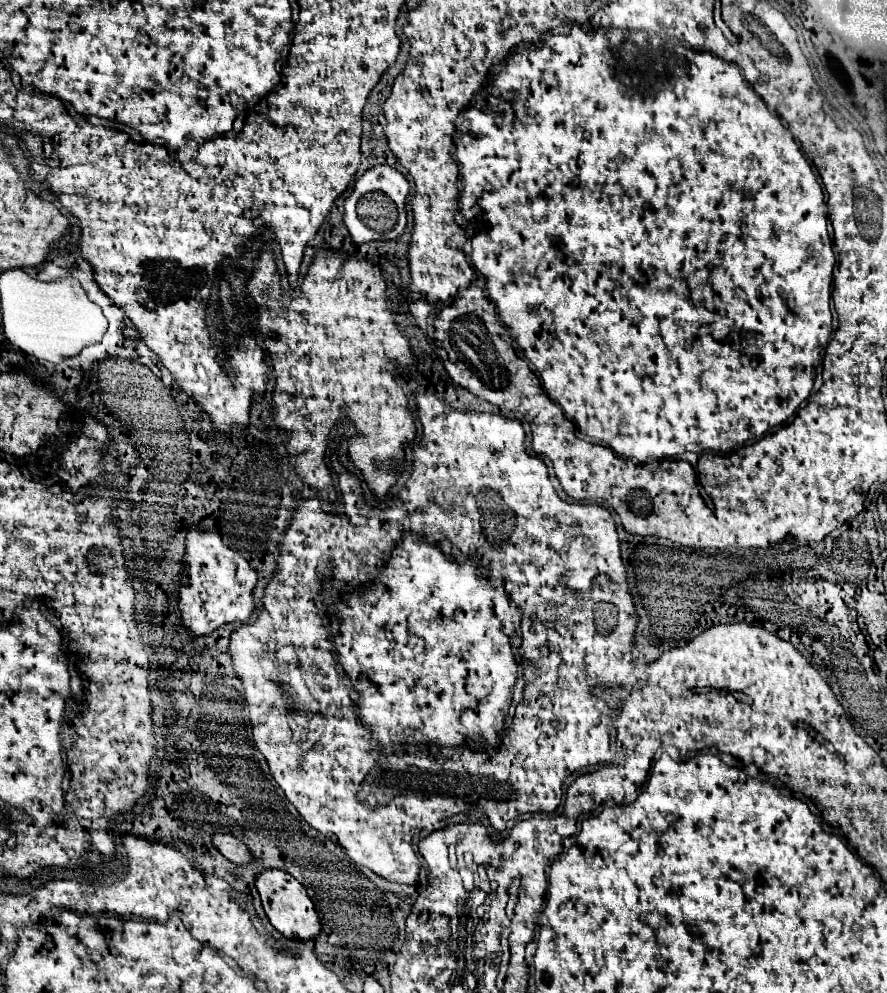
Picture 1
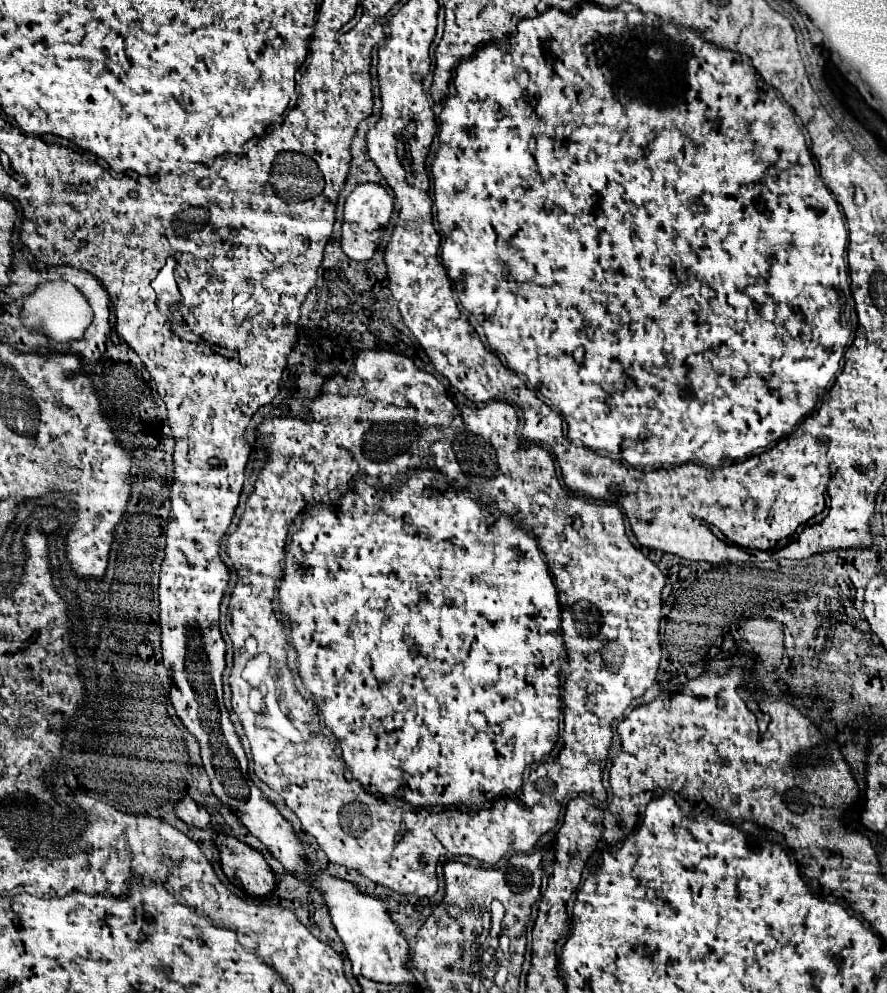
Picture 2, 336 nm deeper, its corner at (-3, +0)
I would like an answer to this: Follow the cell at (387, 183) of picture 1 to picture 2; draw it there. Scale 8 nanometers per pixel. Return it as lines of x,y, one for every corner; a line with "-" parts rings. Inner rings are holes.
365,182
359,184
349,198
345,200
345,220
343,220
343,234
341,234
341,248
343,252
357,262
367,262
373,252
377,250
383,230
391,220
393,214
393,196
389,194
389,190
381,184
373,184
373,182

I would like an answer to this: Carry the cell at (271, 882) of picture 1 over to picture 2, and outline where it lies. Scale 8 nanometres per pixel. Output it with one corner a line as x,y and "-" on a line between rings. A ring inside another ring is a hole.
223,834
215,838
215,844
221,852
223,872
231,880
231,884
245,888
247,894
257,898
275,892
277,888
275,874
269,868
269,864
265,864
261,852
253,850
251,846
247,846
237,838
223,836

